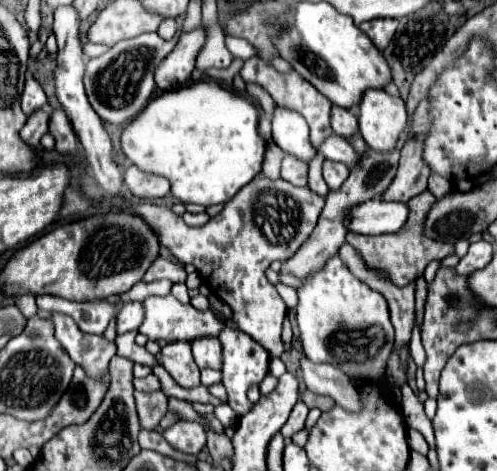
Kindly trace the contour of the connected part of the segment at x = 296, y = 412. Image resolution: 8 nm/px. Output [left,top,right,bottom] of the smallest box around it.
[280,401,308,437]

